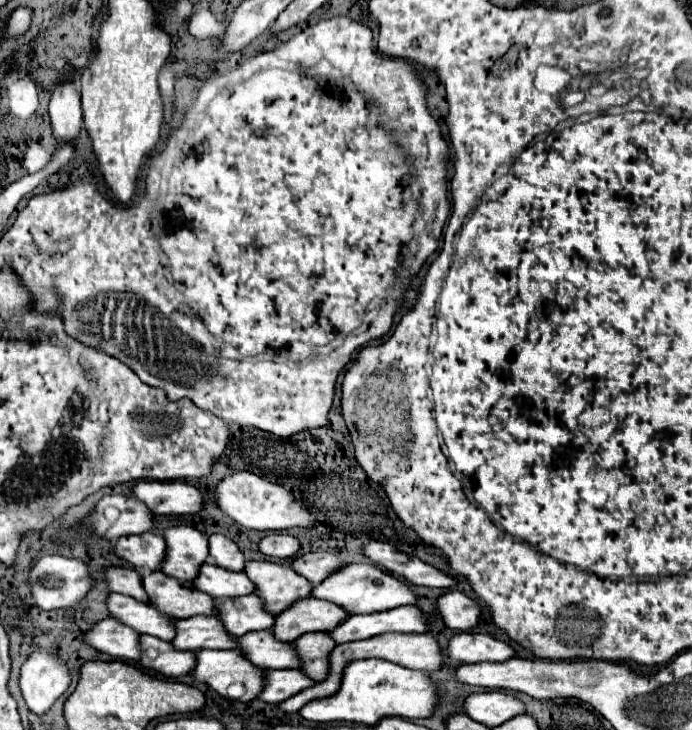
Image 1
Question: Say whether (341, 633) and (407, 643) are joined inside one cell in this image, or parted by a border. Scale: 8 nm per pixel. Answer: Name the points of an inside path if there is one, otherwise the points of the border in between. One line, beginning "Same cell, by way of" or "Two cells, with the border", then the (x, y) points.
Two cells, with the border (336, 644), (364, 640), (365, 638), (372, 638), (387, 632), (405, 634), (429, 632)

